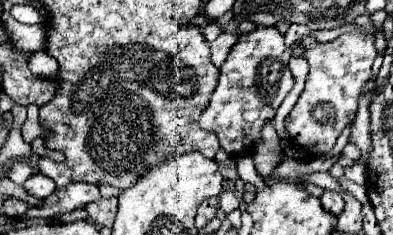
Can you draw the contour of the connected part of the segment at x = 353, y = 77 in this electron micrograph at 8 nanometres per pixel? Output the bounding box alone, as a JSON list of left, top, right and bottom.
[286,30,376,156]

